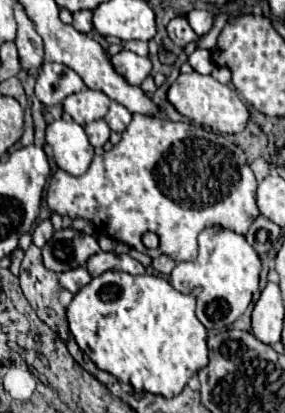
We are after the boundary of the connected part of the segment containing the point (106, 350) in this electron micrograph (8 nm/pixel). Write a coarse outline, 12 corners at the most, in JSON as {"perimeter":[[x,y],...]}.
{"perimeter":[[106,271],[68,323],[98,369],[178,395],[208,365],[196,295]]}

